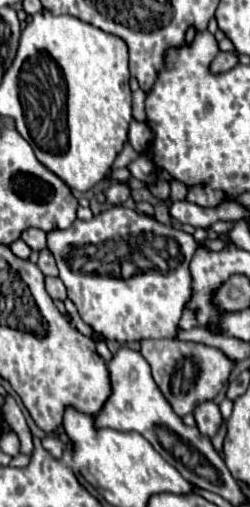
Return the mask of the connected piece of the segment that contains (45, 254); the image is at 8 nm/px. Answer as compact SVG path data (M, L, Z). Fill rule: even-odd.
M50 250L40 252L38 268L44 272L44 276L58 276L58 268L56 268L56 262L54 262L54 256L50 254Z

